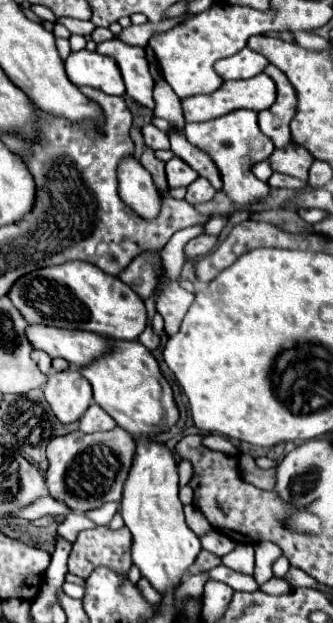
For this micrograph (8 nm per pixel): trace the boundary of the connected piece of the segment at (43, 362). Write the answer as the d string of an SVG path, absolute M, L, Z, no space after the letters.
M34 349L34 351L32 351L32 359L38 363L38 367L40 367L42 373L48 373L48 371L50 371L50 363L52 363L52 359L50 359L44 351Z

